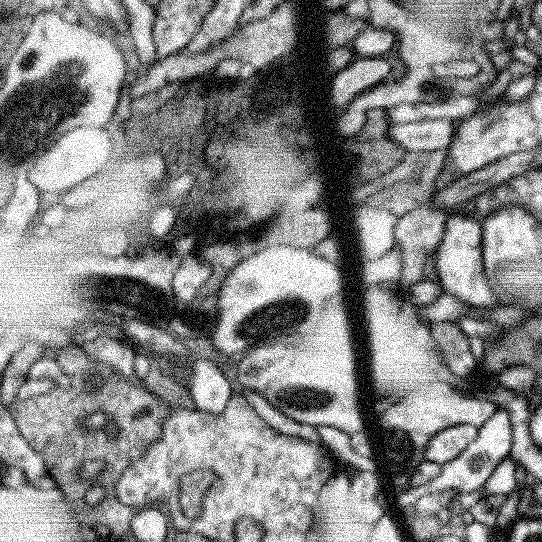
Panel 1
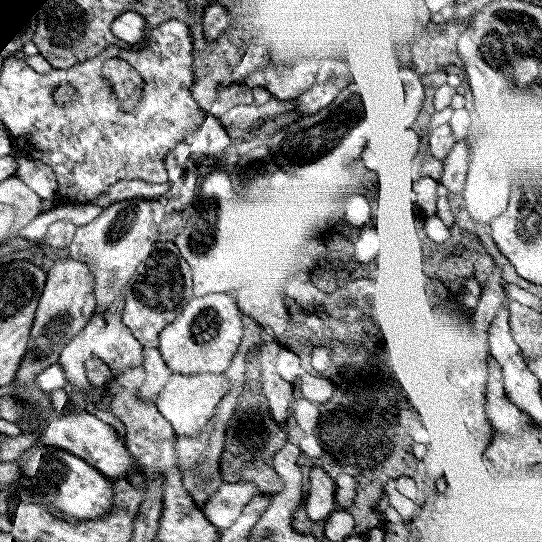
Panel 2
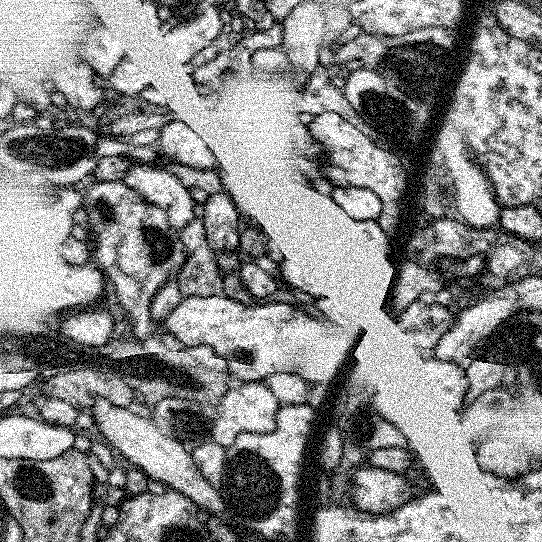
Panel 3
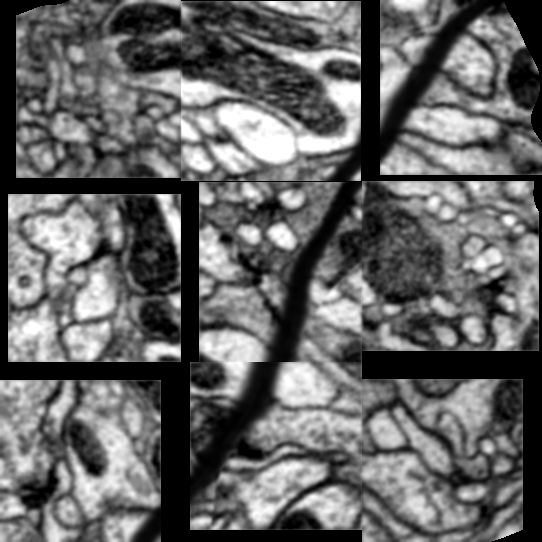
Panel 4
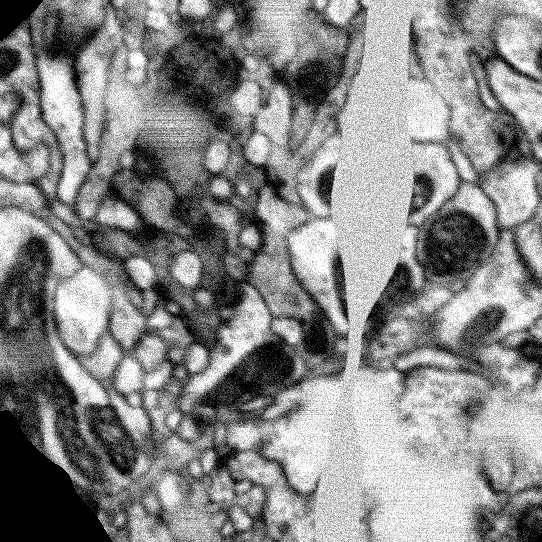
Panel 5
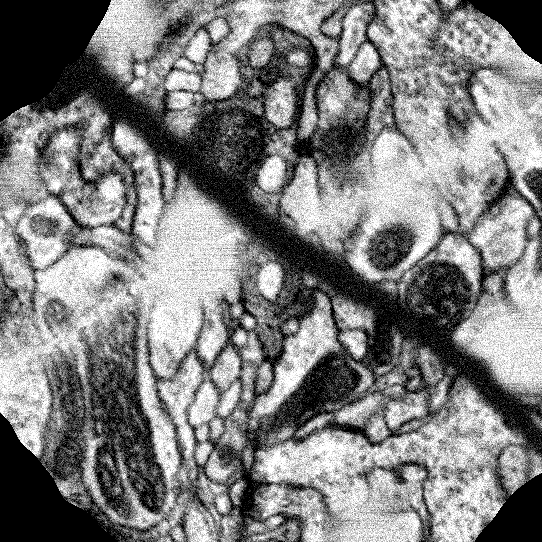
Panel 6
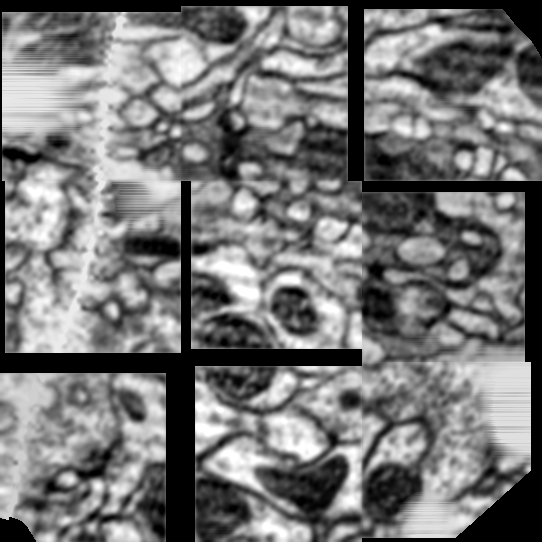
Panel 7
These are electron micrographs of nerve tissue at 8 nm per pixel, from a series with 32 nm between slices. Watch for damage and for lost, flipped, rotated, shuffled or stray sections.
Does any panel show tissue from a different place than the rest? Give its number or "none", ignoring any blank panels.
3

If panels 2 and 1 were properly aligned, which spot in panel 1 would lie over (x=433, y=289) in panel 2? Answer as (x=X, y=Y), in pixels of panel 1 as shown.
(x=212, y=127)

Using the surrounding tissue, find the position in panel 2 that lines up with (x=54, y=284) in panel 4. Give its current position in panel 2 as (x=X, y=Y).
(x=242, y=82)

